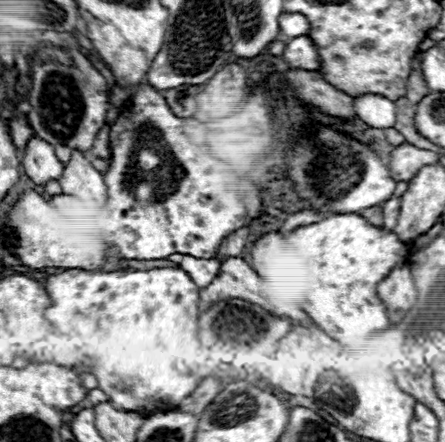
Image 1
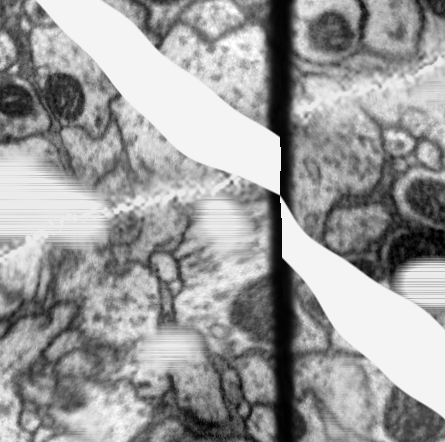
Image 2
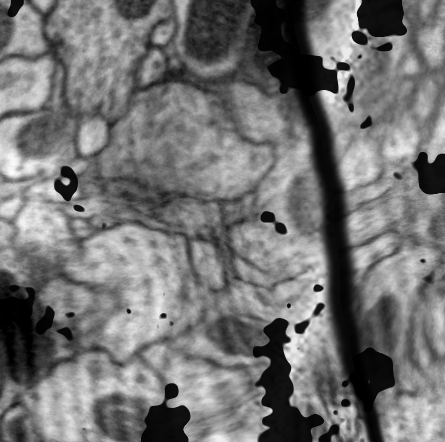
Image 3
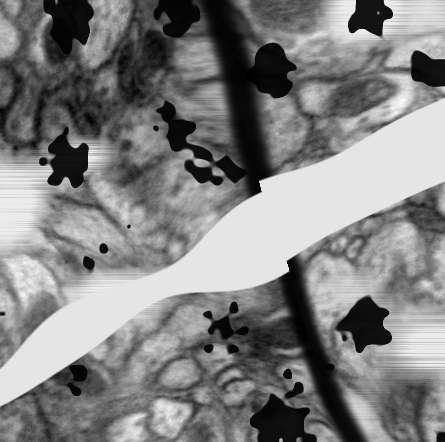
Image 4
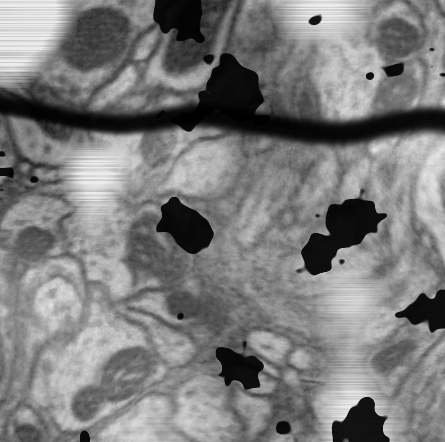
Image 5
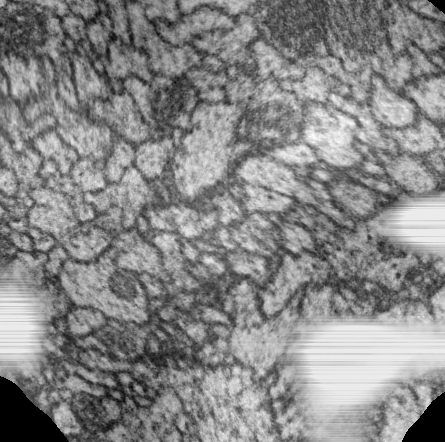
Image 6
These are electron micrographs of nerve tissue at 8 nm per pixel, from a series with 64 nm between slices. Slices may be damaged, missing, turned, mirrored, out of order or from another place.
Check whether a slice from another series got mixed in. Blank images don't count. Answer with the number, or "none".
6

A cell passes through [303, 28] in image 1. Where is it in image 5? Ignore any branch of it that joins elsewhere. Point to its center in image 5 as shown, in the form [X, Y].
[146, 46]

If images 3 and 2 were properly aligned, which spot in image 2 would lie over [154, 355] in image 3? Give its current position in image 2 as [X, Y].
[114, 135]

